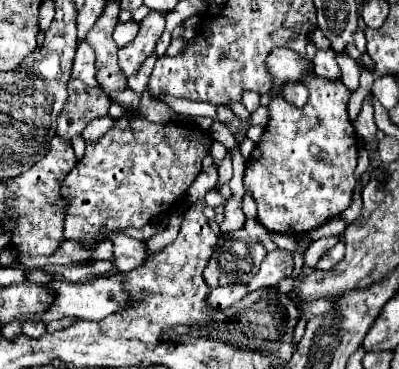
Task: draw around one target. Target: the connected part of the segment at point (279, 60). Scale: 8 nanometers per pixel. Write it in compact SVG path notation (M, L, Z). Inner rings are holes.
M276 47L270 51L266 59L266 69L272 77L272 89L270 89L270 121L268 127L262 135L262 139L256 143L250 159L246 161L246 171L244 171L244 189L252 193L256 205L258 205L258 215L256 221L262 223L268 231L274 233L308 233L320 225L324 225L328 219L340 215L354 191L356 179L354 169L356 169L356 159L358 159L358 145L356 145L356 133L352 127L352 121L348 117L348 99L352 91L342 83L342 79L322 79L322 77L308 75L308 59L298 55L292 49L286 47ZM300 81L308 87L310 97L308 103L302 109L292 107L280 91L284 85Z

